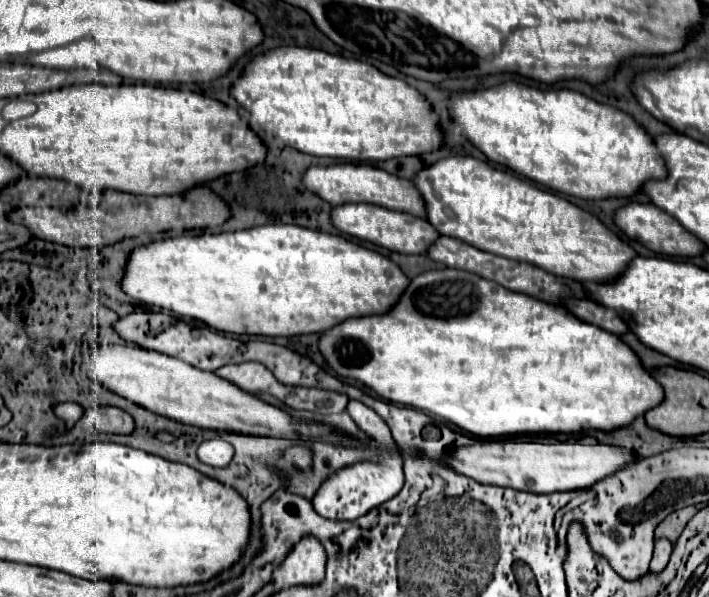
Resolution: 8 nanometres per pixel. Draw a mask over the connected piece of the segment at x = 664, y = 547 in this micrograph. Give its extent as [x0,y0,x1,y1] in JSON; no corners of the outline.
[651,538,671,572]

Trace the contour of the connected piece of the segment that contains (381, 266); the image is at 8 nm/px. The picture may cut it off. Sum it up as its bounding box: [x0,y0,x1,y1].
[121,224,409,336]

